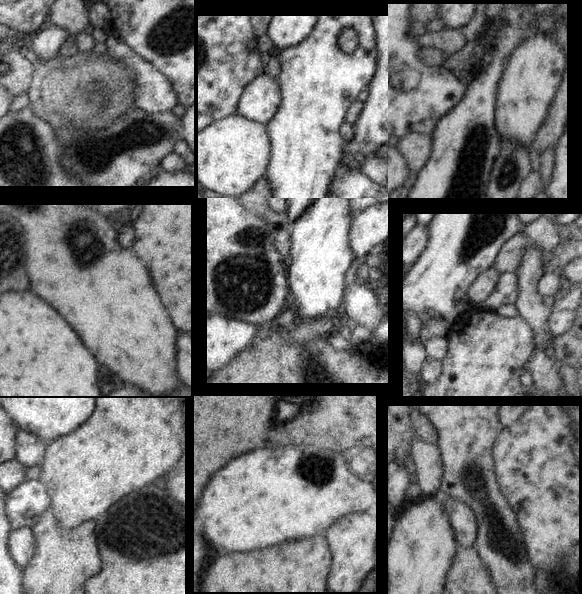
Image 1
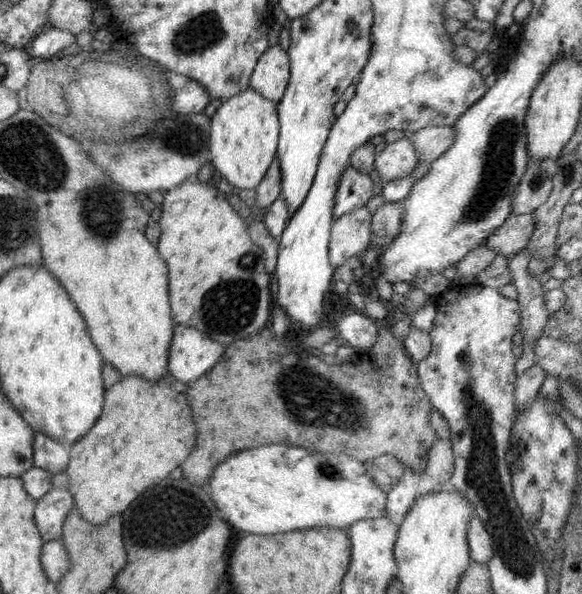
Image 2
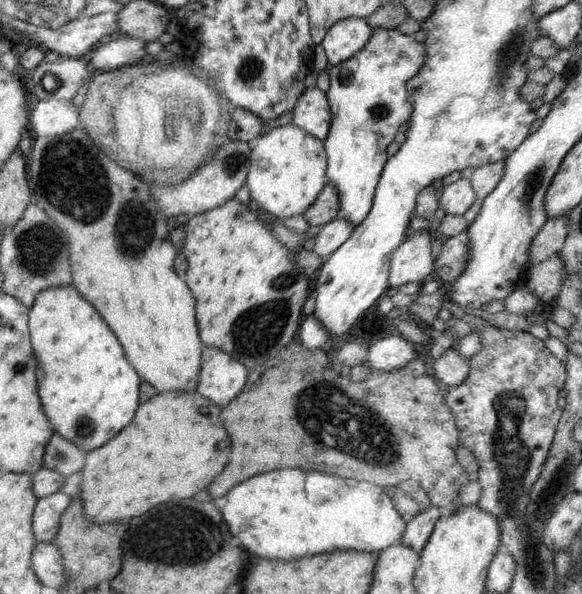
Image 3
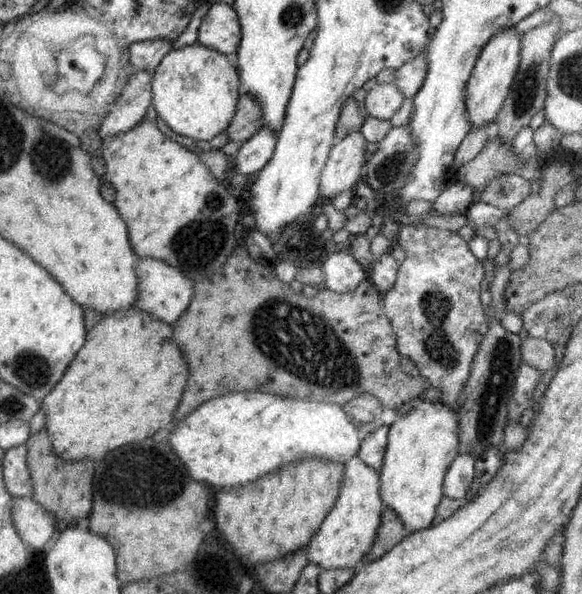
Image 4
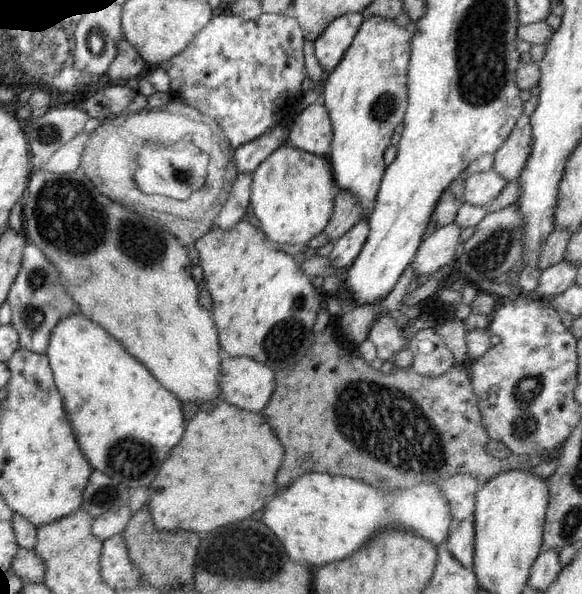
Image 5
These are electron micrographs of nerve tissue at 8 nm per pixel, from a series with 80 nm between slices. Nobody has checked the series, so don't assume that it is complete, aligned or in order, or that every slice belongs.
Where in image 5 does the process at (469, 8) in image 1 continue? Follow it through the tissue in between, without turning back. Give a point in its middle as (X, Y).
(533, 3)

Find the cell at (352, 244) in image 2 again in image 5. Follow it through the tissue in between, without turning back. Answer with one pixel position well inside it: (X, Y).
(435, 252)

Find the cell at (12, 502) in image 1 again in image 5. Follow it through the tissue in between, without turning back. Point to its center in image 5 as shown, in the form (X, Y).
(116, 571)

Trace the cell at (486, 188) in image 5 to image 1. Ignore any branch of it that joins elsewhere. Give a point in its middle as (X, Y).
(388, 172)

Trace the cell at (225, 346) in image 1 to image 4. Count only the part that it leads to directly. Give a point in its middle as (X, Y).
(162, 292)

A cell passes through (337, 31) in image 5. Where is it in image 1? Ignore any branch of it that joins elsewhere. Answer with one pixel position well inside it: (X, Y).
(294, 20)

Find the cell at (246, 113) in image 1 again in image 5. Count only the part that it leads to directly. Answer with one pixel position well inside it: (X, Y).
(312, 129)

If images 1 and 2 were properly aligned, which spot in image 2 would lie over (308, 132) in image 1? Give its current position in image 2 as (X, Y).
(306, 114)

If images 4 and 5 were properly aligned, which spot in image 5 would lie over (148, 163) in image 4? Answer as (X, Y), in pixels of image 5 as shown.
(241, 272)

